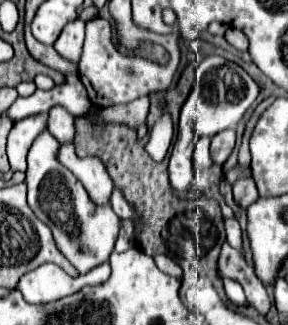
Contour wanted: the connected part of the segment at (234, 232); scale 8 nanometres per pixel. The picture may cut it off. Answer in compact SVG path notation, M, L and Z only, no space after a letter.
M226 217L224 219L224 227L226 227L226 235L228 235L228 243L240 251L242 247L242 231L240 231L240 225L234 217Z

